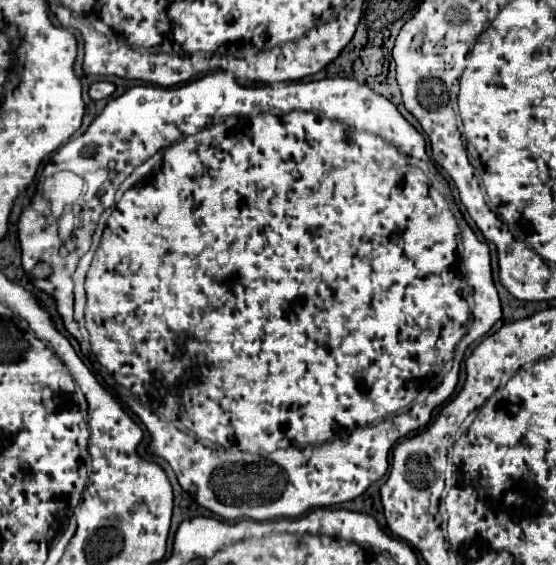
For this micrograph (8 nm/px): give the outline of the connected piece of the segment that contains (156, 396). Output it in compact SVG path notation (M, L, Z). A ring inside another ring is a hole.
M218 70L218 71L217 71L217 72L211 72L211 73L208 73L208 74L204 74L204 76L200 76L200 78L196 78L196 80L192 80L192 82L188 82L188 84L180 84L180 86L172 86L172 88L160 88L160 86L157 86L157 85L153 85L153 84L148 84L148 86L134 86L134 88L130 88L130 90L126 90L126 92L124 92L124 94L122 94L122 96L118 96L118 98L114 98L114 100L110 100L110 102L108 102L108 104L106 104L106 108L104 108L104 110L102 110L102 114L100 114L100 116L98 116L98 118L96 118L96 120L94 120L94 122L92 122L92 124L90 124L90 128L88 128L88 130L86 130L86 132L84 132L84 134L82 134L82 136L78 136L78 138L74 138L74 140L70 140L70 142L68 142L68 144L66 144L66 146L80 146L80 152L76 152L76 154L74 154L74 158L66 158L66 162L62 162L62 158L60 158L60 160L58 160L58 162L56 162L56 168L58 168L58 170L70 170L70 172L76 172L76 170L96 170L96 168L108 168L108 166L110 166L110 168L112 168L112 172L116 172L116 174L118 174L118 176L120 176L120 178L126 178L126 174L130 174L130 172L132 172L132 170L134 170L134 168L136 168L136 166L138 166L138 167L137 167L137 168L136 168L136 169L135 169L135 170L134 170L134 172L133 172L133 173L132 173L132 174L131 174L131 175L130 175L130 176L129 176L129 177L128 177L128 178L127 178L127 179L126 179L126 180L125 180L125 181L124 181L124 182L123 182L123 183L122 183L122 185L121 185L121 186L120 186L120 188L119 188L119 190L118 190L118 191L117 191L117 193L116 193L116 197L122 197L122 196L123 196L123 194L124 194L124 193L125 193L125 192L126 192L126 190L127 190L127 189L128 189L128 188L130 188L130 190L128 190L128 192L126 192L126 194L124 194L124 198L122 198L122 200L120 200L120 202L118 202L118 204L116 204L116 208L114 208L114 212L112 212L112 214L111 214L111 213L110 213L110 212L109 212L109 213L104 213L104 214L103 214L103 215L102 215L102 217L101 217L101 218L100 218L100 220L99 220L99 222L98 222L98 226L97 226L97 229L96 229L96 231L95 231L95 235L94 235L94 236L93 236L93 245L92 245L92 247L91 247L91 249L90 249L90 250L89 250L89 251L88 251L88 252L87 252L87 253L86 253L86 254L85 254L85 255L84 255L84 256L83 256L83 257L82 257L82 258L81 258L81 259L80 259L80 256L78 256L78 254L82 254L82 252L78 252L78 250L76 250L76 248L72 248L72 240L68 240L68 242L62 242L62 240L60 240L60 236L58 236L58 234L56 234L56 228L48 228L48 230L44 230L44 222L48 222L48 220L46 220L46 216L45 216L45 212L46 212L46 209L47 209L47 206L46 206L46 203L45 203L45 202L44 202L44 201L45 201L45 200L44 200L44 199L43 199L43 198L42 198L42 197L41 197L41 196L40 196L40 195L42 195L42 185L41 185L41 183L40 183L40 184L39 184L39 186L38 186L38 187L37 187L37 192L36 192L36 194L35 194L35 196L34 196L34 202L32 202L32 206L30 206L30 208L26 208L26 210L24 210L24 212L22 212L22 216L20 216L20 222L18 222L18 238L20 238L20 248L22 248L22 268L24 268L24 270L26 270L26 274L28 274L28 276L30 276L30 280L32 280L32 284L34 284L34 286L36 286L36 288L40 288L40 290L44 290L44 292L48 292L48 294L50 294L50 296L54 296L54 298L56 298L56 304L58 304L58 308L60 308L60 316L62 316L62 320L64 320L64 326L66 326L66 330L68 330L68 332L70 332L70 334L72 334L72 336L74 336L74 338L76 338L76 340L78 340L78 342L80 342L80 346L82 346L82 352L84 352L84 354L88 354L88 356L92 356L92 352L94 352L94 354L96 354L96 358L98 358L98 362L100 362L100 364L102 364L102 366L104 366L104 368L106 368L106 370L108 370L108 372L110 372L110 374L112 374L112 376L114 376L114 378L116 378L116 382L118 382L118 384L120 384L120 386L122 386L122 388L126 388L126 390L130 390L130 392L132 392L132 396L136 396L136 398L138 398L138 400L140 400L140 402L142 402L142 404L144 404L144 406L148 406L148 408L152 408L152 410L154 410L154 412L156 412L156 414L152 414L152 410L144 410L144 406L140 406L140 402L136 402L136 398L132 398L132 396L128 396L128 398L126 398L126 404L128 404L128 406L130 406L130 408L132 408L132 412L134 412L134 414L136 414L136 416L138 416L138 418L140 418L140 420L142 420L142 422L144 422L144 426L146 426L146 428L148 428L148 430L150 430L150 436L152 436L152 442L150 442L150 450L152 450L152 452L154 452L154 454L156 454L156 456L160 456L160 458L164 458L164 460L166 460L166 462L168 462L168 464L170 464L170 466L172 466L172 470L174 470L174 472L176 472L176 478L178 478L178 482L180 482L180 486L182 486L182 488L184 488L184 490L186 490L186 492L188 492L188 494L190 494L190 496L192 496L192 498L194 498L194 500L196 500L196 502L198 502L198 504L200 504L200 506L204 506L204 508L208 508L208 510L210 510L210 512L211 512L211 513L213 513L213 514L214 514L214 515L215 515L215 516L216 516L216 517L218 517L218 518L220 518L220 519L222 519L222 520L224 520L224 521L236 521L236 520L239 520L239 519L243 519L243 518L252 518L252 520L257 520L257 521L265 521L265 520L274 520L274 518L298 518L298 516L302 516L302 514L304 514L304 512L308 512L308 510L312 510L312 508L322 508L322 506L332 506L332 504L340 504L340 502L346 502L346 500L352 500L352 498L356 498L356 496L360 496L360 494L362 494L362 492L364 492L364 490L366 490L366 488L368 488L368 486L370 486L370 484L372 484L372 482L376 482L376 480L378 480L378 478L382 478L382 476L384 476L384 472L386 472L386 470L388 470L388 452L390 452L390 448L392 448L392 446L394 446L394 444L396 444L396 440L400 440L400 438L406 438L406 436L408 436L408 434L412 434L412 432L414 432L414 430L418 430L418 428L420 428L420 426L426 426L426 424L428 424L428 422L430 422L430 416L432 416L432 410L434 410L434 408L436 408L436 406L438 406L438 404L442 404L442 402L444 402L444 400L448 400L448 398L450 398L450 396L452 396L452 392L454 392L454 388L456 388L456 382L458 382L458 370L460 370L460 360L458 360L458 358L456 358L456 356L454 356L454 348L456 348L456 344L460 344L460 348L462 348L462 346L464 346L464 342L462 342L462 338L464 338L464 334L466 334L466 322L468 322L468 302L466 302L466 292L468 292L468 286L466 286L466 282L470 282L470 286L472 286L472 290L474 290L474 296L476 296L476 338L480 338L480 336L484 336L484 334L488 334L488 330L490 330L490 328L492 328L492 326L494 326L494 324L496 324L496 322L498 322L498 320L500 320L500 318L502 318L502 308L500 308L500 302L498 302L498 292L496 292L496 288L494 288L494 282L492 282L492 268L490 268L490 250L488 250L488 244L486 244L486 242L480 242L480 240L478 240L478 236L476 236L476 234L474 234L474 232L472 232L472 228L470 228L470 226L468 226L468 224L466 224L466 222L456 222L456 218L454 218L454 214L452 214L452 213L453 213L453 211L454 211L454 210L455 210L455 209L450 209L450 204L449 204L449 200L450 200L450 201L454 201L454 198L453 198L453 195L452 195L452 192L451 192L451 189L450 189L450 187L449 187L449 184L448 184L448 182L447 182L447 180L446 180L446 179L445 179L445 178L444 178L444 177L443 177L443 176L442 176L442 175L441 175L441 174L440 174L440 173L439 173L439 172L438 172L438 171L437 171L437 169L436 169L436 167L435 167L435 165L433 165L433 163L432 163L432 160L431 160L431 159L430 159L430 158L428 158L428 154L426 154L426 148L424 148L424 146L426 146L426 142L424 142L424 138L422 138L422 134L420 134L420 132L418 132L418 130L416 130L416 128L414 128L414 126L412 126L412 124L408 124L408 122L406 122L406 120L404 120L404 116L402 116L402 114L400 114L400 112L398 112L398 110L396 110L396 106L394 106L394 104L392 104L392 102L390 102L390 100L386 100L386 98L384 98L384 96L380 96L380 94L374 94L374 92L372 92L372 90L370 90L370 88L368 88L368 86L362 86L362 84L358 84L358 82L356 82L356 80L352 80L352 78L346 78L346 77L340 77L340 76L337 76L337 77L334 77L334 78L333 78L333 77L328 77L328 78L324 78L324 80L318 80L318 81L310 81L310 82L304 82L304 81L296 81L296 82L294 82L294 83L293 83L293 82L281 82L281 83L276 83L276 84L269 84L269 85L258 85L258 84L257 84L257 86L250 86L250 88L248 88L248 86L240 86L240 84L238 84L238 82L236 82L236 80L235 80L235 78L233 78L233 77L232 77L232 76L231 76L231 75L230 75L230 74L228 74L228 73L227 73L227 72L224 72L224 71L222 71L222 70ZM462 238L464 238L464 268L466 268L466 280L464 280L464 274L462 274L462 262L460 262L460 254L462 254L462 252L460 252L460 250L462 250ZM38 262L42 262L42 264L46 264L46 266L48 266L48 274L46 274L46 276L38 276L38 274L36 274L36 266L38 266ZM452 358L454 358L454 366L452 366L452 370L450 370L450 372L446 372L446 376L442 376L442 380L440 380L440 382L438 382L438 384L436 384L436 378L438 378L438 376L440 376L440 372L442 372L442 368L444 368L444 364L446 364L446 362L448 362L448 360L452 360ZM236 450L240 450L240 451L241 451L241 453L244 453L244 455L246 455L246 456L247 456L247 455L248 455L248 459L246 459L246 456L236 456L236 455L235 455L235 454L236 454ZM276 450L280 450L280 458L262 458L262 456L266 456L266 454L272 454L272 452L276 452ZM252 454L258 454L258 456L260 456L260 458L262 458L262 460L249 460L249 459L250 459L250 458L249 458L249 456L250 456L250 455L252 455Z

